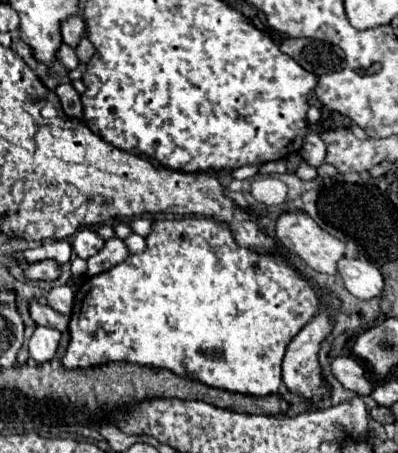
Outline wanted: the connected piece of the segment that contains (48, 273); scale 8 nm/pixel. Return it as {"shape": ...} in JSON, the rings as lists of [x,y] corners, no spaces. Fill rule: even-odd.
{"shape":[[[42,260],[42,262],[34,262],[30,264],[26,270],[24,270],[24,278],[30,278],[30,280],[46,280],[46,282],[52,282],[52,280],[58,280],[62,274],[62,264],[56,262],[56,260]]]}

